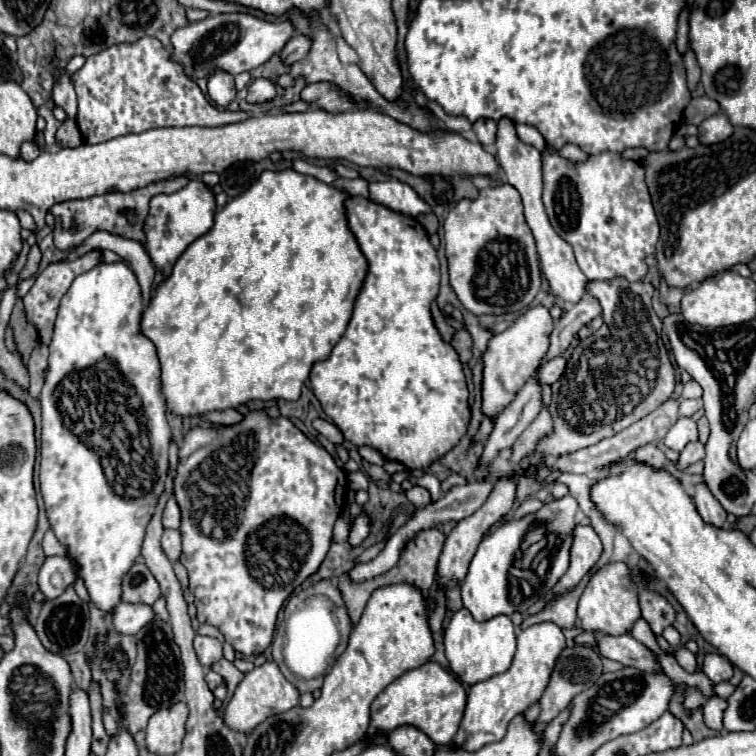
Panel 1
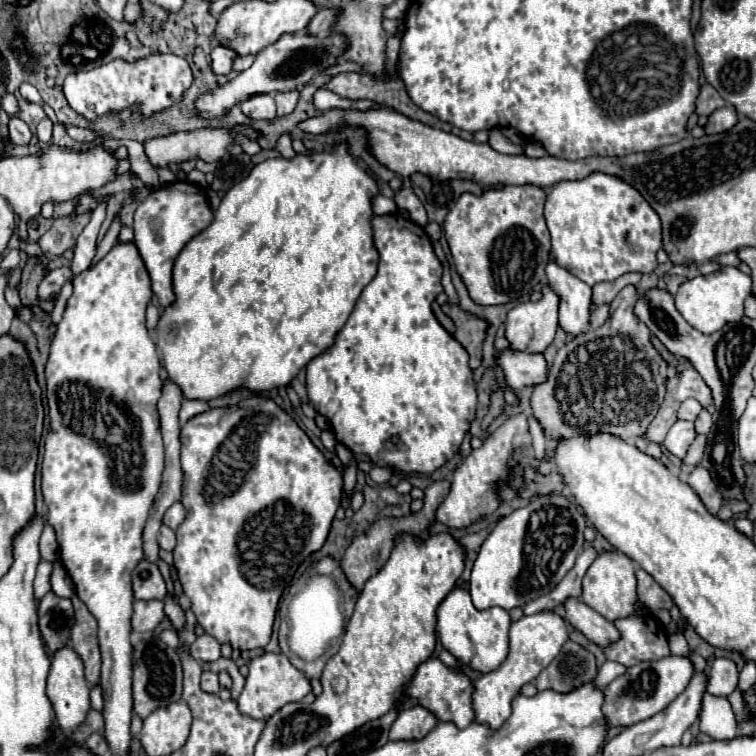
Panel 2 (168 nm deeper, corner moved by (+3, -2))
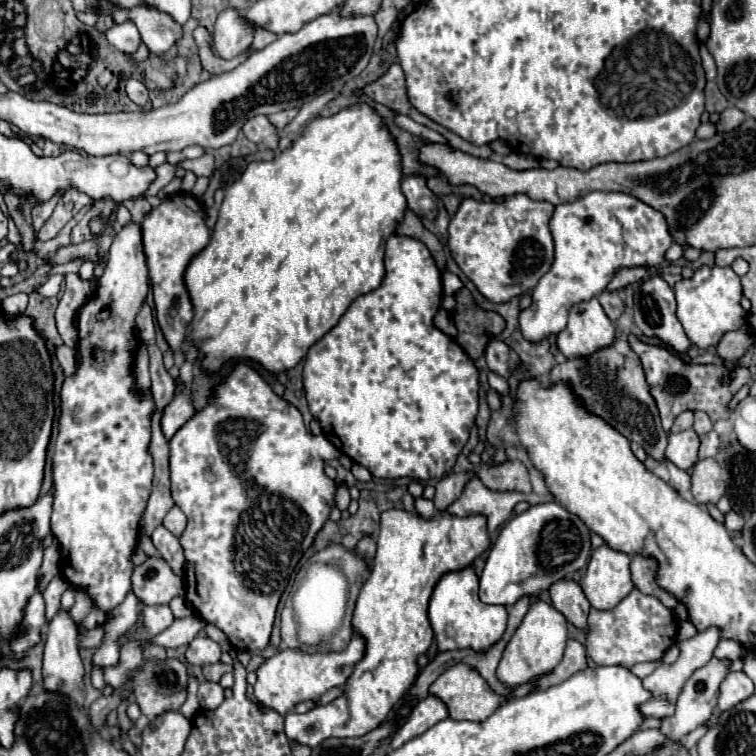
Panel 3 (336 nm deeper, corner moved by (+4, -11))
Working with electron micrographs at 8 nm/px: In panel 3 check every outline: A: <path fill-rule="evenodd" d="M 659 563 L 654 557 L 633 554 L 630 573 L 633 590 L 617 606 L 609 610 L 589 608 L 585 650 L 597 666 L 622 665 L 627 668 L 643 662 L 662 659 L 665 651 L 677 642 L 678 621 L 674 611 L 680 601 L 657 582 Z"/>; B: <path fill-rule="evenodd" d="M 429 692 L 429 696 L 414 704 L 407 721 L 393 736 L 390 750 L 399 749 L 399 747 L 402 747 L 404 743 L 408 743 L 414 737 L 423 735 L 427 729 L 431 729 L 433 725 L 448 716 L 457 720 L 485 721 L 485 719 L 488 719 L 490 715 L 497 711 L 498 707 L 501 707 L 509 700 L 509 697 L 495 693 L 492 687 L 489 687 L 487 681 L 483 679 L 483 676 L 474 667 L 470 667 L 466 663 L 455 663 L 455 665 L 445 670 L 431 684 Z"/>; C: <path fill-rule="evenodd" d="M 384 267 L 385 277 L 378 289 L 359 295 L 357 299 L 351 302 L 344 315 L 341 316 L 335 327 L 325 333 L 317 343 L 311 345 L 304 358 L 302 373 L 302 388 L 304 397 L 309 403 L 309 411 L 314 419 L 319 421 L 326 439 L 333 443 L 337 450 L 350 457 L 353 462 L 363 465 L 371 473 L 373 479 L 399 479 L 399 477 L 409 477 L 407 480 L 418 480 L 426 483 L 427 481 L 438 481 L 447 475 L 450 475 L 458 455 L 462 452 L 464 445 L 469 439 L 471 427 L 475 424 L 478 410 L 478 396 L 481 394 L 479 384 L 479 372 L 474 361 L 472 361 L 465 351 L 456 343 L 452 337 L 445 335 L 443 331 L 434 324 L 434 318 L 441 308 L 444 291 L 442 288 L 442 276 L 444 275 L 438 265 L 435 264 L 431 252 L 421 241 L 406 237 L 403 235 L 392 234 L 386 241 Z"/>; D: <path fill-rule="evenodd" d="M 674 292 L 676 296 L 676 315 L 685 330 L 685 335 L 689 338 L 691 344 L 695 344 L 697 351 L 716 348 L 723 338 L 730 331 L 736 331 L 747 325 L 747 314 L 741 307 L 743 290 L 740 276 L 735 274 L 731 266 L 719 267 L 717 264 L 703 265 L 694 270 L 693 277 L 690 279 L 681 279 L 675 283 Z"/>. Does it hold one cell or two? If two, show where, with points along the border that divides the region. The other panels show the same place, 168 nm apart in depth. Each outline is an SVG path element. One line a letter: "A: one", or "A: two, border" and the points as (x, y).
A: two, border (634, 588), (656, 596), (672, 610)
B: two, border (429, 694), (434, 694), (445, 705), (448, 715)
C: one
D: one

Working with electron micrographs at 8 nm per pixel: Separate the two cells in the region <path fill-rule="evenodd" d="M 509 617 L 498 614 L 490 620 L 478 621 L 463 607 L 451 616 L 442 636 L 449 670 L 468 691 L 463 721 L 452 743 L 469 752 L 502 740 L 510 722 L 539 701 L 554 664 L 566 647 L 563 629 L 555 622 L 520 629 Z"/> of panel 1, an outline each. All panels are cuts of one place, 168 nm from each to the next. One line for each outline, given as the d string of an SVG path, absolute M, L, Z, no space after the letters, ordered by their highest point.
M467 608L457 610L451 616L451 622L445 628L442 641L449 670L465 686L471 687L477 681L487 680L491 676L503 673L510 668L516 654L516 631L510 616L498 614L490 620L478 621Z
M540 622L529 628L517 628L516 654L510 668L467 687L463 721L452 743L469 752L475 752L488 743L502 740L510 722L541 698L549 684L554 664L566 647L565 642L563 629L555 622Z

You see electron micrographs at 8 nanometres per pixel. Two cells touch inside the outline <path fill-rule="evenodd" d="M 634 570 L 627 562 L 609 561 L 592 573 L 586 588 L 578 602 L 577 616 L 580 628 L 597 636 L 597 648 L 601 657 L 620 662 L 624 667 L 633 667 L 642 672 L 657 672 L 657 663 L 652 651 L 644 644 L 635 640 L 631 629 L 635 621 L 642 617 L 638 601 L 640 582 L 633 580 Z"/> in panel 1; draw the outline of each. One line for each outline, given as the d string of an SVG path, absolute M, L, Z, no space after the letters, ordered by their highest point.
M614 560L592 573L578 602L577 616L582 630L596 636L602 633L618 636L631 632L635 621L642 617L638 601L640 582L637 584L631 574L634 570L627 562Z
M602 633L597 635L596 640L596 650L601 657L620 662L624 667L638 668L642 672L660 670L660 663L656 662L652 651L635 640L630 633L618 636Z

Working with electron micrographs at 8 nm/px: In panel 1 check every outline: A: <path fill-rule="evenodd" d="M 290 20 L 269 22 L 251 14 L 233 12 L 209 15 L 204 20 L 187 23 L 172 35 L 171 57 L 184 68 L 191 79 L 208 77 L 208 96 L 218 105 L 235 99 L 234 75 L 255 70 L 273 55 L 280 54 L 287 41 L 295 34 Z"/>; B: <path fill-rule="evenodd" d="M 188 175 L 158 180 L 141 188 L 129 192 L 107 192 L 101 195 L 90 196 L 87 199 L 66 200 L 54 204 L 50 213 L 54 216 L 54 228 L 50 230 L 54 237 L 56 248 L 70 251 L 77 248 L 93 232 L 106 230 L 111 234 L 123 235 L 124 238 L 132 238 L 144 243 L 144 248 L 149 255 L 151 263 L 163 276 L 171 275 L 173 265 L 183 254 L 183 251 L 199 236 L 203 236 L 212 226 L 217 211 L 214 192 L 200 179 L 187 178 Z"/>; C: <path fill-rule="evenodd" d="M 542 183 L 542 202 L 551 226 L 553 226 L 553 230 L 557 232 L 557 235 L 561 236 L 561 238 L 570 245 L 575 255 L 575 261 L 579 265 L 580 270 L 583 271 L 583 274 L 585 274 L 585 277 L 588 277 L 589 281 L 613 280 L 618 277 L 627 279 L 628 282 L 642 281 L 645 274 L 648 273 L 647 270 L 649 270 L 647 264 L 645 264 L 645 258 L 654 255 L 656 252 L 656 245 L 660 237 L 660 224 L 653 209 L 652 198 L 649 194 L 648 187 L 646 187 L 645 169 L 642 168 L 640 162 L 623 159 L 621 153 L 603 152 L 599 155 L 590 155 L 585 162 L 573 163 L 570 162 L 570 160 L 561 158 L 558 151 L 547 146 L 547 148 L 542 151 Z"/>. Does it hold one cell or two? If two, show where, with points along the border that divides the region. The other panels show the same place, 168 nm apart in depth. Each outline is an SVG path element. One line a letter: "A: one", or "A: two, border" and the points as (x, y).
A: two, border (233, 75), (223, 68), (217, 68), (208, 77)
B: two, border (190, 181), (175, 191), (157, 193), (149, 201), (147, 213), (142, 224), (144, 242)
C: one

